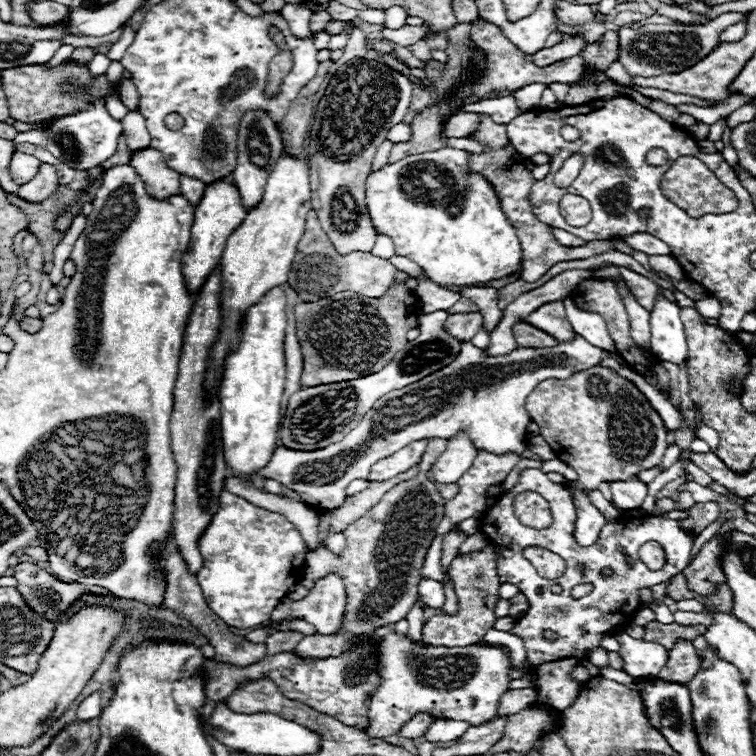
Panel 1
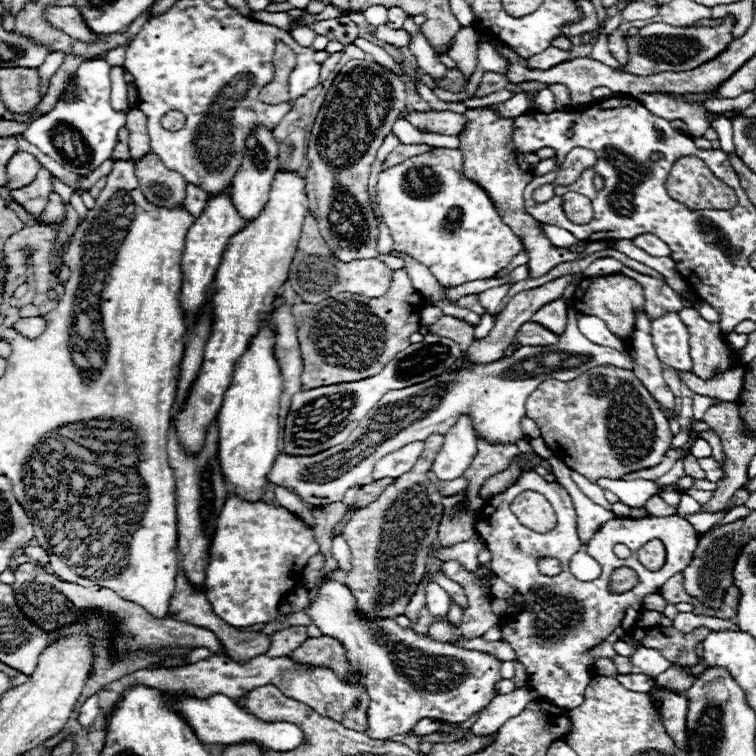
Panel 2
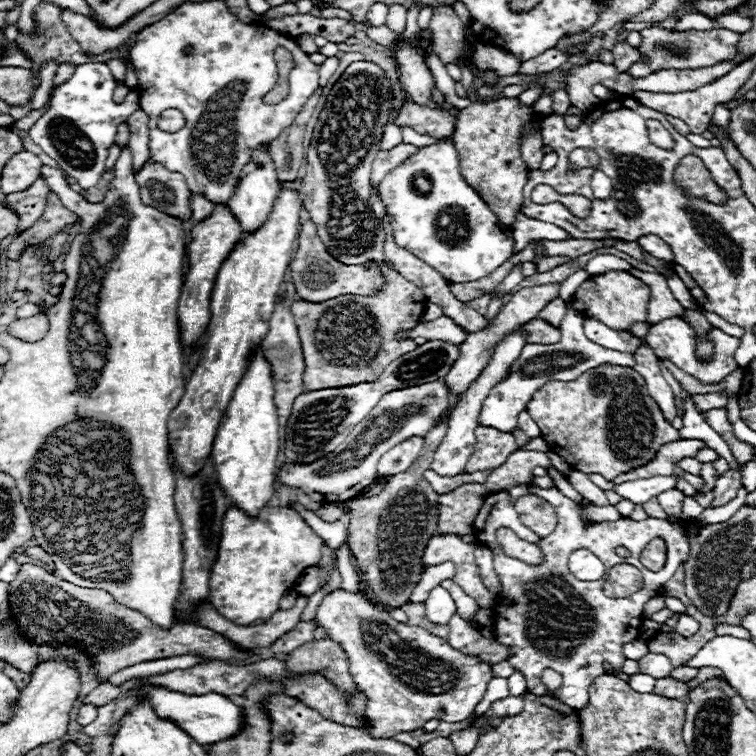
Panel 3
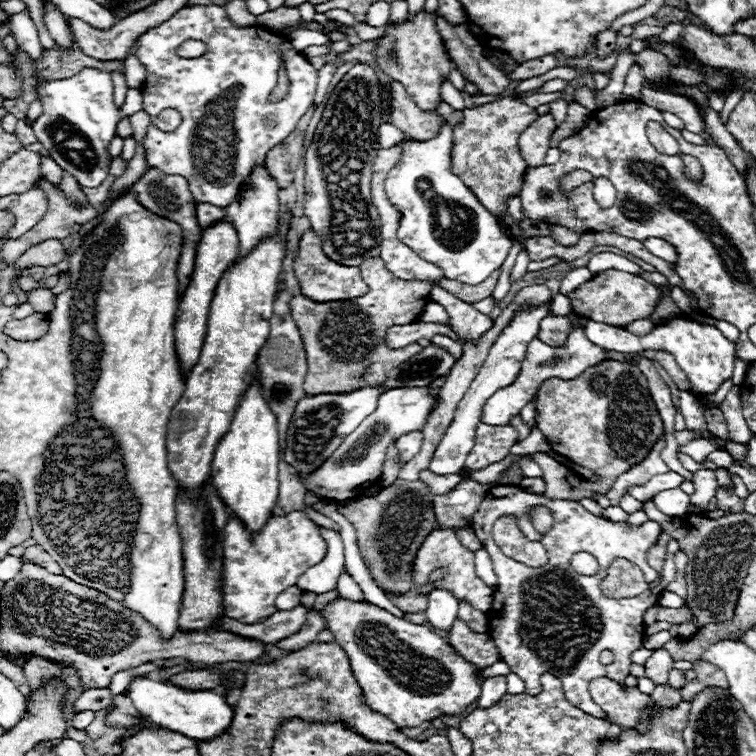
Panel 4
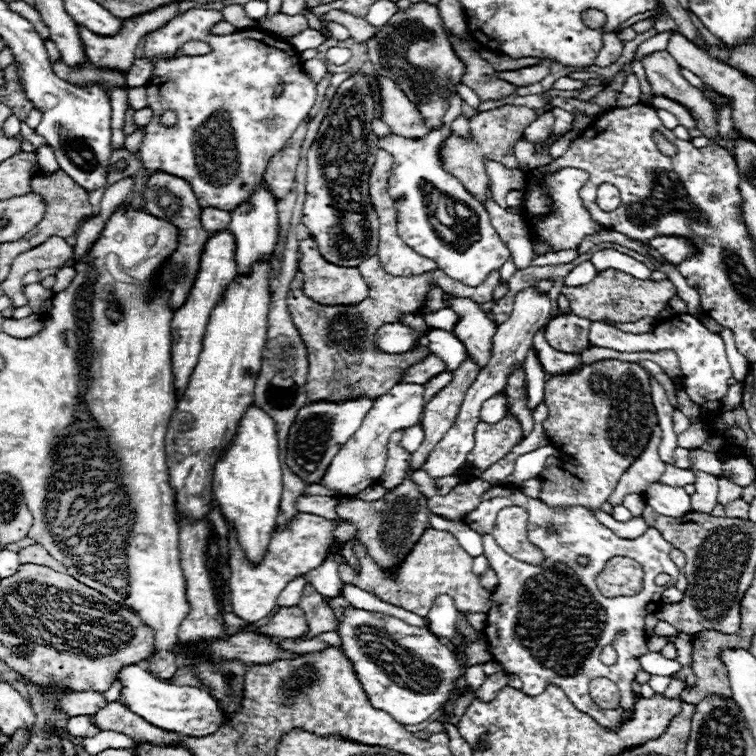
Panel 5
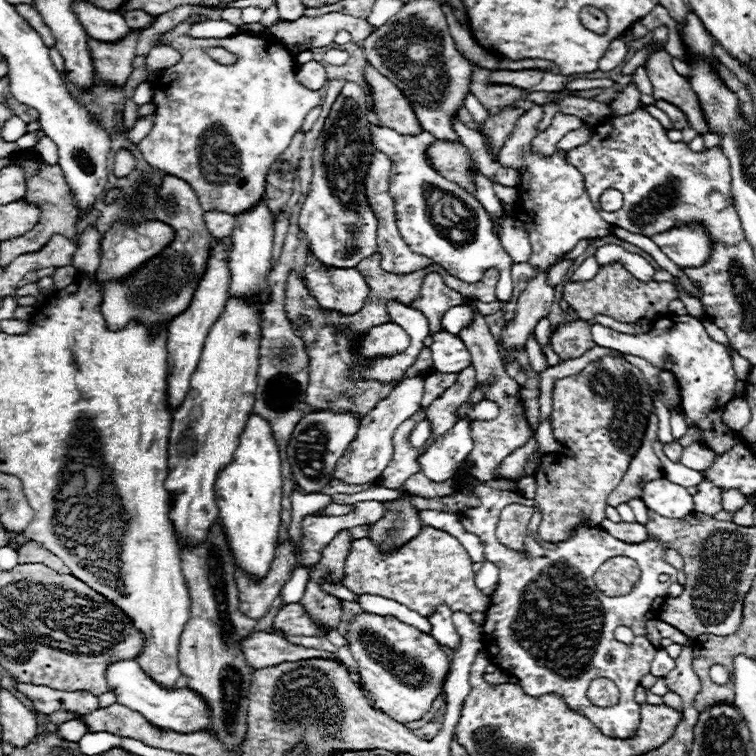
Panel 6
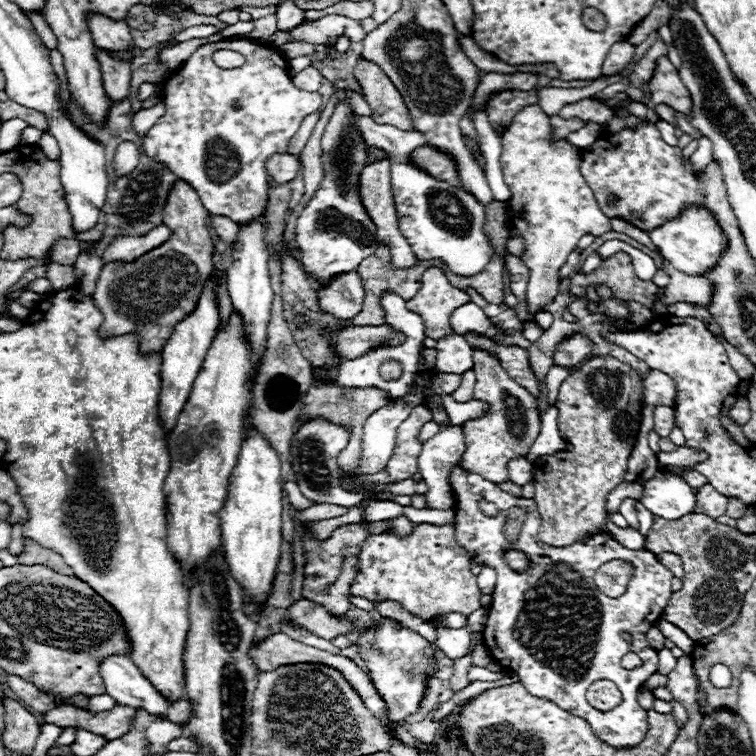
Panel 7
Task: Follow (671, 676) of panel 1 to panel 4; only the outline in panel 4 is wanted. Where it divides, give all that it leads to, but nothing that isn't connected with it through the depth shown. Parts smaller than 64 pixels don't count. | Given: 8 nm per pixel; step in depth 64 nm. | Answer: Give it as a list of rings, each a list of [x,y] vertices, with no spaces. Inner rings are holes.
[[[658,686],[658,688],[654,688],[654,692],[650,694],[650,698],[652,698],[652,702],[656,704],[658,710],[674,708],[678,702],[682,702],[680,690],[670,690],[668,686]]]

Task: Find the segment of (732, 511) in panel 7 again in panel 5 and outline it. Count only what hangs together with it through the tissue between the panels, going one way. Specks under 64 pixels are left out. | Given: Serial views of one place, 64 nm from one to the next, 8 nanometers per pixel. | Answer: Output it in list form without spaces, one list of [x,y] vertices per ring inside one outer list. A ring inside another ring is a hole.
[[[721,477],[718,479],[719,495],[718,502],[725,506],[729,502],[742,497],[742,488],[731,480]]]

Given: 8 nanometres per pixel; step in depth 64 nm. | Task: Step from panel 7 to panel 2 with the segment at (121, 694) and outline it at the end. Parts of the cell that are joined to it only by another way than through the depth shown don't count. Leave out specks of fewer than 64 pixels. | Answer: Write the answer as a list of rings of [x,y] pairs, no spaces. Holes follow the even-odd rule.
[[[214,694],[204,700],[202,698],[172,698],[170,706],[186,718],[190,728],[194,728],[196,736],[204,744],[238,744],[238,742],[254,740],[262,744],[264,750],[294,750],[304,742],[304,734],[298,726],[288,724],[288,722],[276,722],[276,724],[264,722],[244,712],[242,708],[234,704],[232,698],[222,696],[222,694]]]

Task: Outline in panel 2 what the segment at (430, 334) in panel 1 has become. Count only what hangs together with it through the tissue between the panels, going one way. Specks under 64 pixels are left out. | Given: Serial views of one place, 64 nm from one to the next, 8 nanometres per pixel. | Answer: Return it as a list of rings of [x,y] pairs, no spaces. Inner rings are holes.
[[[426,306],[420,316],[420,324],[434,324],[438,318],[442,318],[442,310],[438,306]]]

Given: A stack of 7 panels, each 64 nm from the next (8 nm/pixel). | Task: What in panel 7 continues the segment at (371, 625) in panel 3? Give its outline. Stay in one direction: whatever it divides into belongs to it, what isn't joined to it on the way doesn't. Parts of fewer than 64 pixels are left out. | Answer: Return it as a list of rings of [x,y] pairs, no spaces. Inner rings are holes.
[[[386,618],[382,628],[374,628],[374,632],[370,634],[360,632],[358,644],[360,644],[358,646],[360,654],[370,670],[370,678],[388,706],[390,720],[402,722],[408,714],[416,712],[416,708],[420,706],[424,680],[426,676],[432,674],[434,662],[432,662],[430,642],[426,642],[420,634],[412,630],[406,628],[398,630],[398,622],[394,618]]]

